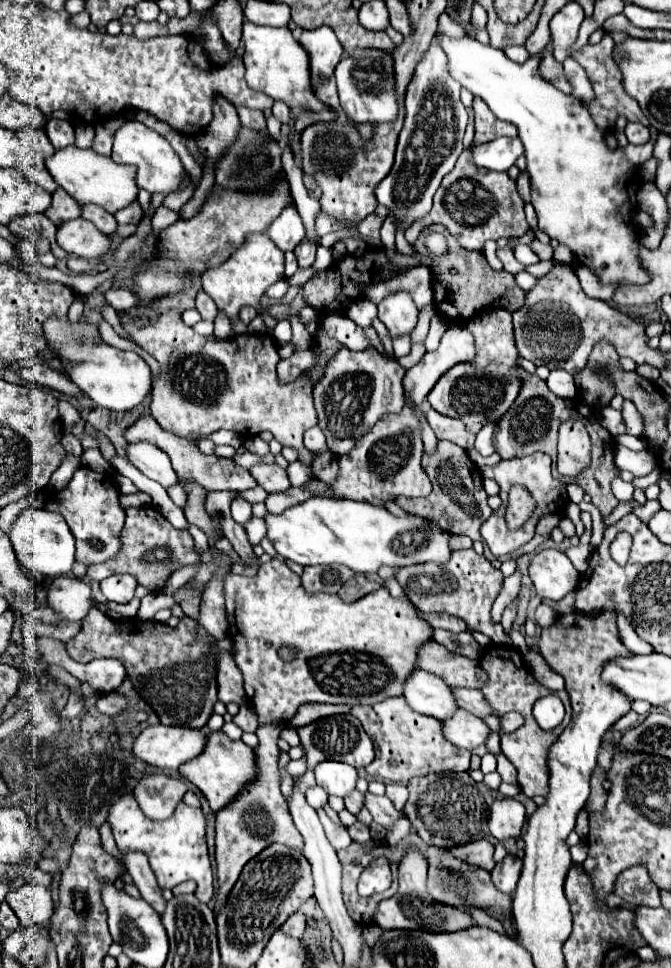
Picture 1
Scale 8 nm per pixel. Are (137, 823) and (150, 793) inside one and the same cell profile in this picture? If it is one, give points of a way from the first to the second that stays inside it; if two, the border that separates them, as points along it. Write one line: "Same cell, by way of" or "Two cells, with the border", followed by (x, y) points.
Two cells, with the border (134, 793), (134, 797), (137, 799), (137, 804), (143, 811), (143, 814), (149, 820), (154, 821), (168, 820), (177, 809), (177, 806), (183, 801)

